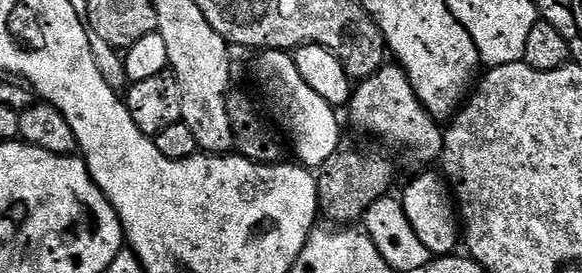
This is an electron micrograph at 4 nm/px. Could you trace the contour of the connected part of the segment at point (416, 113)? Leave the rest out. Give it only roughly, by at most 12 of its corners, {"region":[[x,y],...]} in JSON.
{"region":[[398,64],[358,82],[351,121],[413,160],[438,162],[444,130]]}

